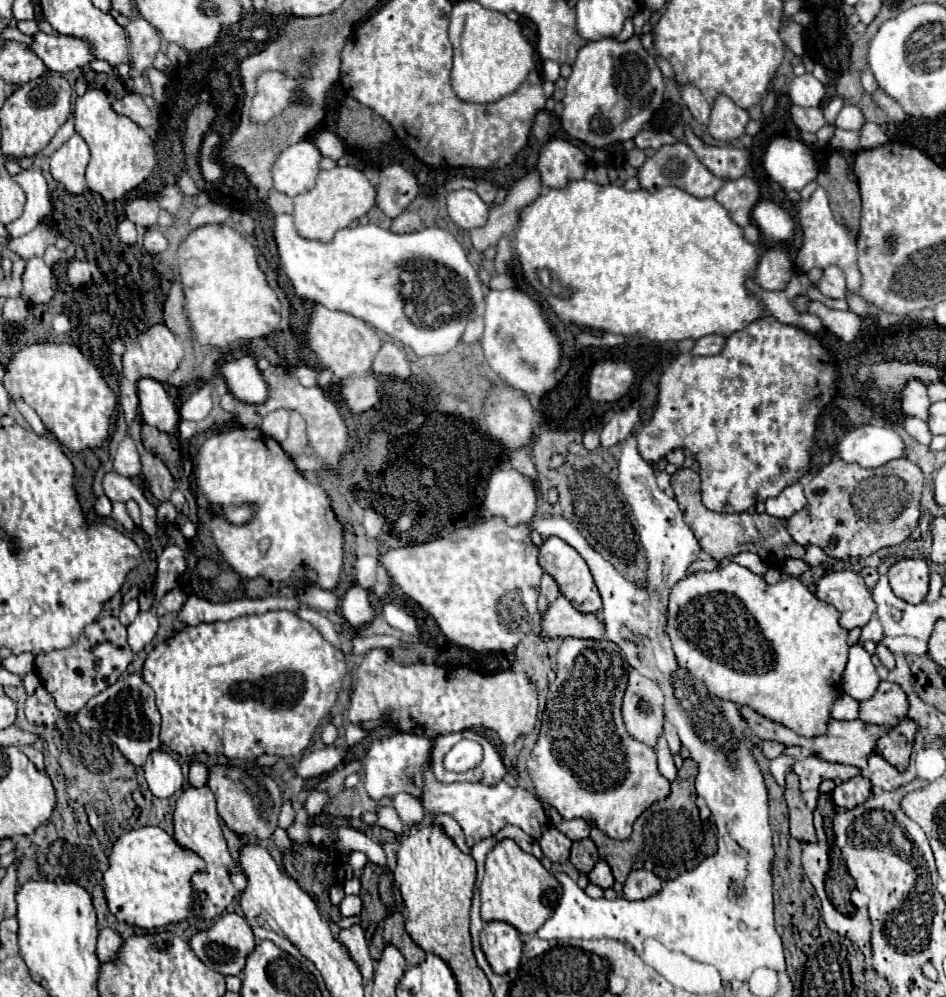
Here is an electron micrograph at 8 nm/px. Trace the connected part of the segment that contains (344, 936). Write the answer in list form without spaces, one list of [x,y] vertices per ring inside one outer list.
[[[352,925],[348,929],[342,929],[340,935],[338,935],[338,941],[348,949],[350,957],[358,963],[364,981],[370,981],[372,975],[374,975],[374,965],[372,965],[372,959],[370,959],[370,953],[368,953],[368,943],[366,943],[362,927]]]

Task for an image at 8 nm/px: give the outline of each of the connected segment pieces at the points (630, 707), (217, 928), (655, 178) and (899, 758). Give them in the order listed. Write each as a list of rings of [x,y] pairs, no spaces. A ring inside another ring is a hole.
[[[632,669],[622,699],[622,717],[628,735],[654,747],[664,723],[662,703],[664,695],[660,687],[648,677],[640,675],[636,669]]]
[[[226,913],[222,915],[214,925],[210,925],[208,929],[200,929],[190,937],[190,947],[196,953],[196,957],[208,965],[210,969],[222,973],[222,975],[240,975],[246,963],[248,953],[254,949],[254,935],[250,925],[246,923],[244,917],[236,915],[236,913]]]
[[[674,143],[674,145],[664,145],[658,149],[658,153],[650,159],[646,159],[646,163],[638,169],[638,179],[640,179],[640,187],[646,191],[656,191],[660,187],[666,185],[674,185],[684,189],[686,193],[698,197],[698,199],[706,199],[706,197],[714,197],[716,191],[726,183],[724,179],[712,175],[704,163],[694,155],[694,151],[686,145],[686,143]]]
[[[902,719],[896,727],[888,729],[888,733],[876,741],[878,753],[898,771],[904,771],[908,767],[916,729],[918,727],[912,719]]]

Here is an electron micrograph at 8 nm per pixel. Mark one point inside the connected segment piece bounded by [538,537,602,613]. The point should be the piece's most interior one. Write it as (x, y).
(569, 570)

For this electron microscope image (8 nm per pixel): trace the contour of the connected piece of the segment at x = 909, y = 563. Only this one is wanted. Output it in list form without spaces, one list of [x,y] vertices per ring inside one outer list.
[[[900,559],[888,569],[888,581],[900,599],[916,605],[928,593],[928,563],[924,559]]]

